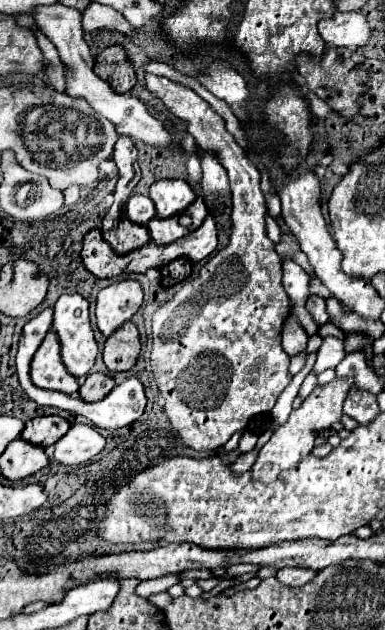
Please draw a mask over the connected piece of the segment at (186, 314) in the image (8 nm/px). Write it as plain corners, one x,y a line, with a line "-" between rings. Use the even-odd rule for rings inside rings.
146,75
146,87
156,93
168,111
188,123
188,133
196,139
202,149
214,149
222,153
222,165
226,165
232,189
232,237
226,249
216,253
200,269
198,277
184,285
170,301
156,309
152,319
152,373
156,385
164,397
164,411
170,425
178,431
184,445
194,451
214,451
228,443
228,439
242,431
250,417
268,413
280,393
290,385
292,375
288,371
290,355
284,351
280,341
280,329
284,319
290,315
290,299
282,285
282,259
274,251
274,243
266,235
264,227
264,195
260,191
260,173
246,159
234,137
226,131
224,119
192,89
174,83
166,77

